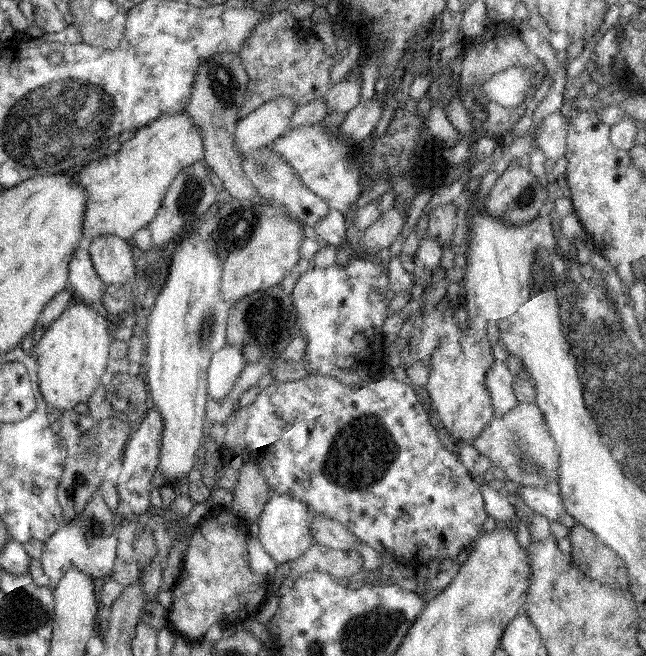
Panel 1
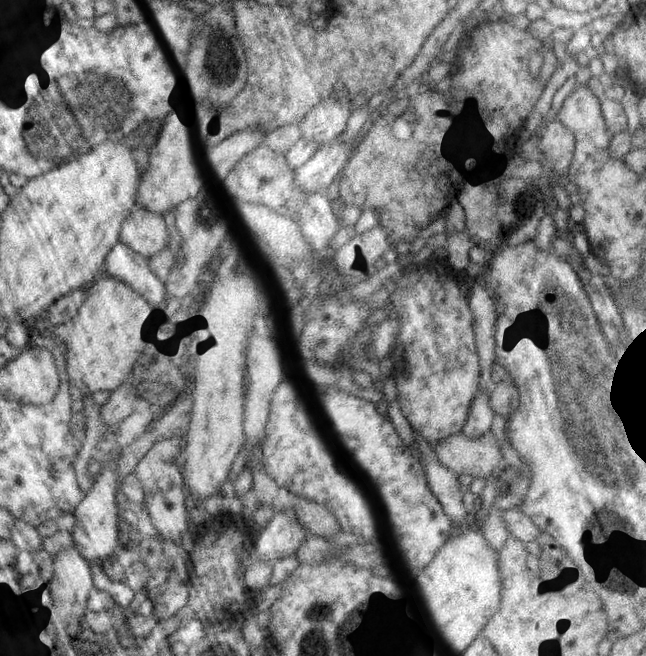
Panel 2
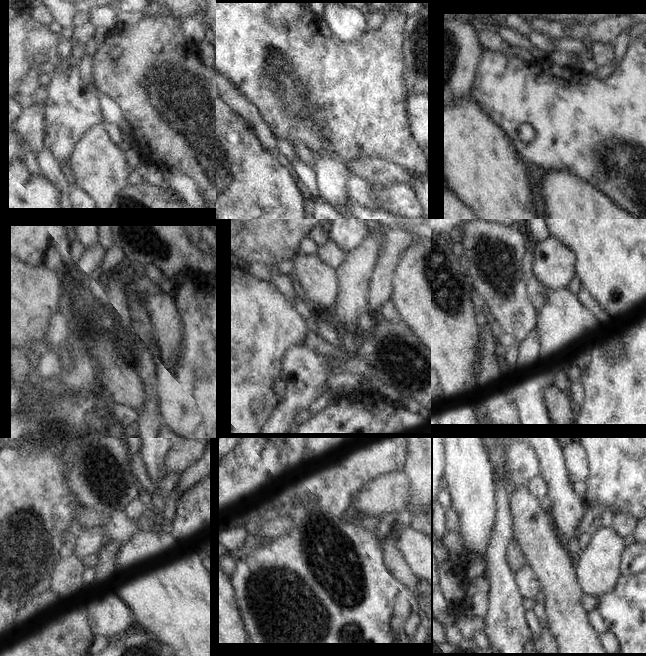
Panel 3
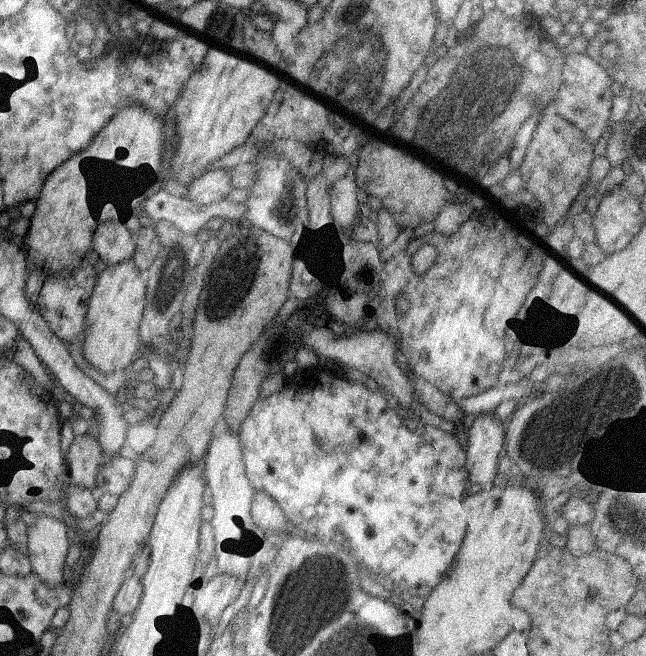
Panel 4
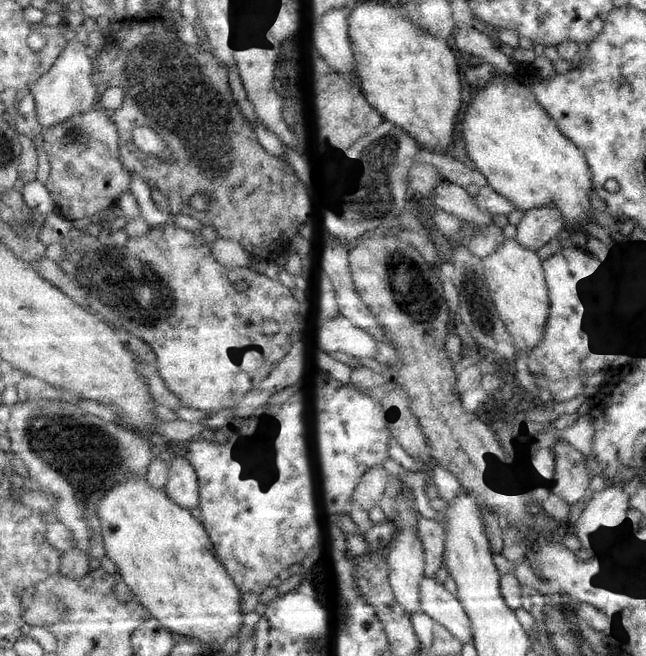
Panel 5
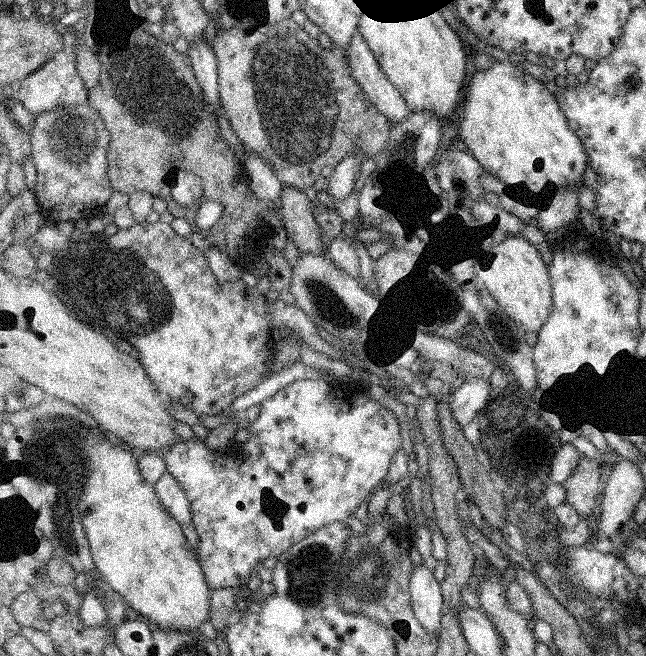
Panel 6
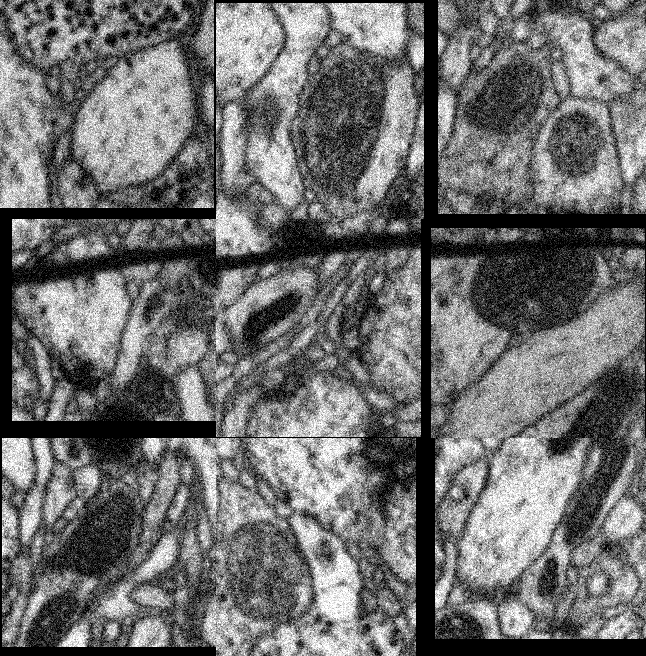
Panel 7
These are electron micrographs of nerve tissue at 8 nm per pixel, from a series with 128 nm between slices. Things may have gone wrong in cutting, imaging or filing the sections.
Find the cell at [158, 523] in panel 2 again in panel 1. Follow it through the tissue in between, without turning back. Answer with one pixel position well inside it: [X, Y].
[140, 459]

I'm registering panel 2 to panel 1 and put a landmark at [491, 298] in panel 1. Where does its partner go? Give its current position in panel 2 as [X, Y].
[493, 296]

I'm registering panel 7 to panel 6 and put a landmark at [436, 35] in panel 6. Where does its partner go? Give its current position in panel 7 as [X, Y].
[208, 32]

